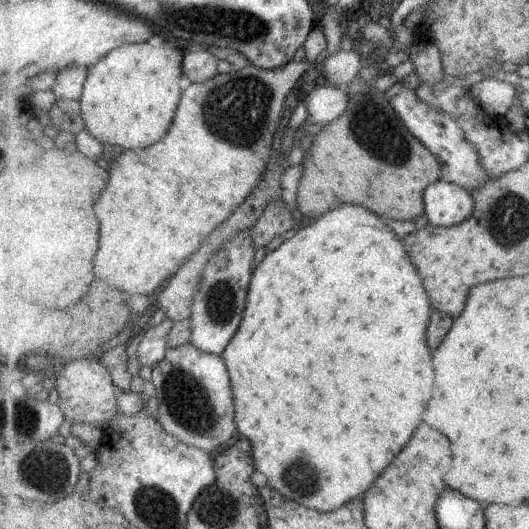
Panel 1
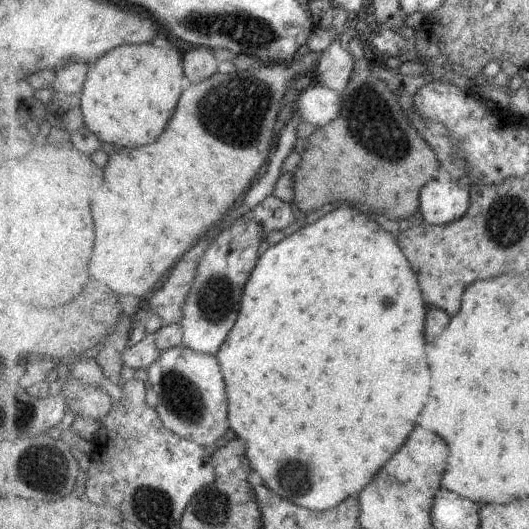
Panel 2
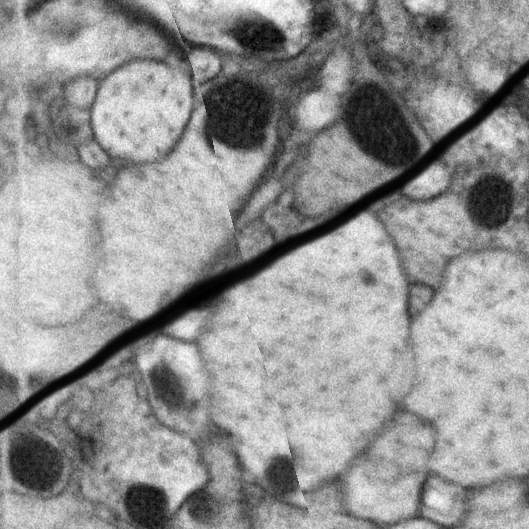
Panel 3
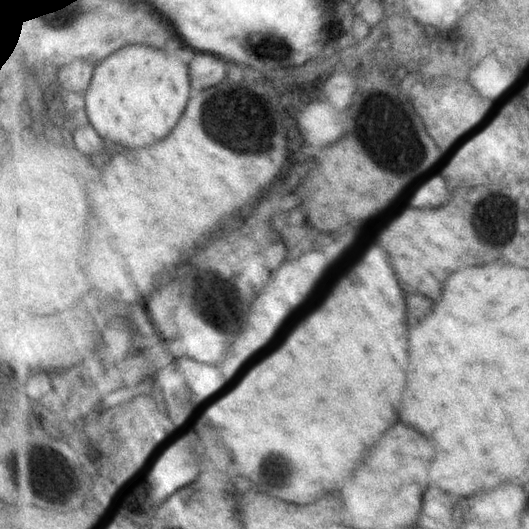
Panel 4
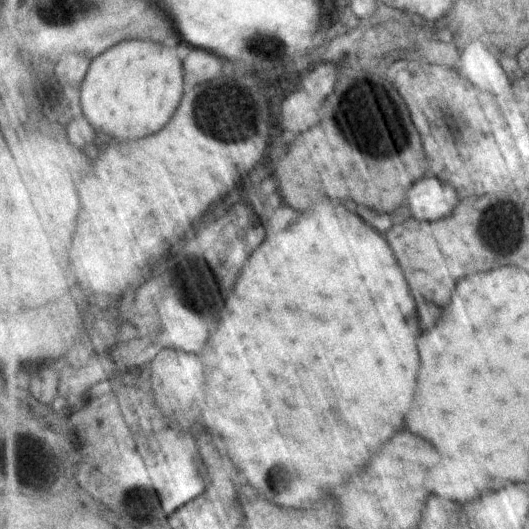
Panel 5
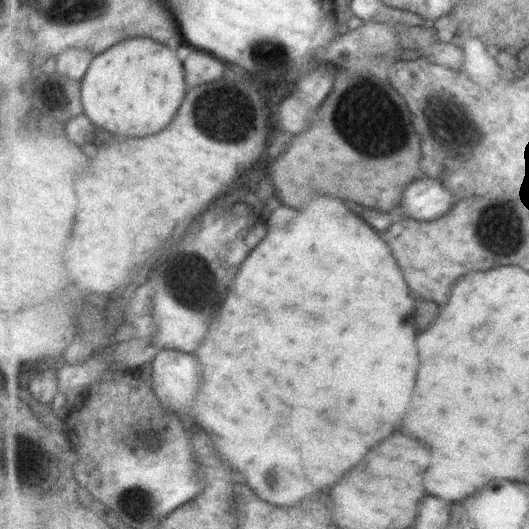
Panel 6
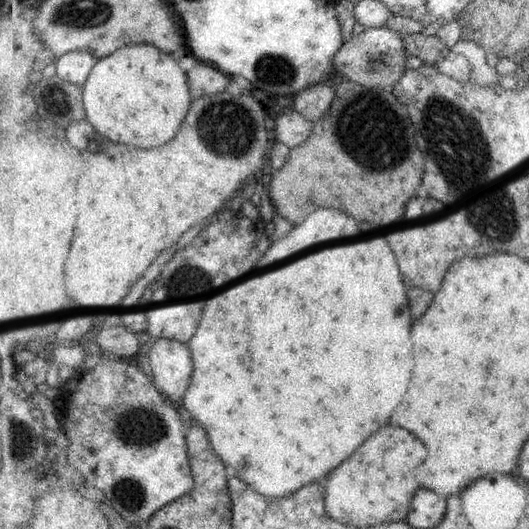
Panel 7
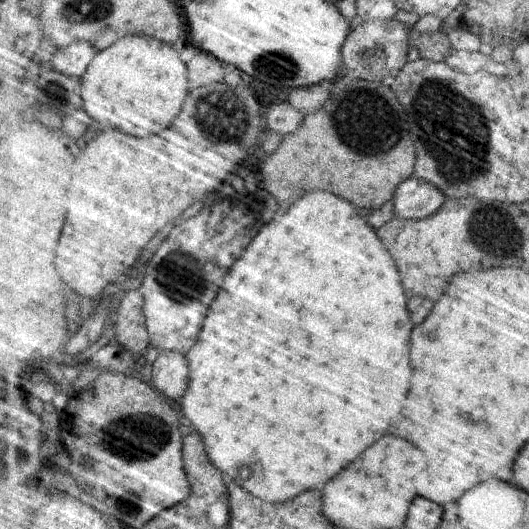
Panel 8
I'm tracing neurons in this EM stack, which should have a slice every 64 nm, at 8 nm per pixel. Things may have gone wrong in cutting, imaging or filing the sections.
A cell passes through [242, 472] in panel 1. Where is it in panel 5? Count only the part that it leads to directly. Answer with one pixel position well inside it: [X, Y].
[214, 524]

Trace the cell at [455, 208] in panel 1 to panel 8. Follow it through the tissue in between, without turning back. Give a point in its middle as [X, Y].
[415, 199]

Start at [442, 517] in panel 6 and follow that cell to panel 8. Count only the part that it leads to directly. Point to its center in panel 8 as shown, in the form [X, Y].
[426, 516]

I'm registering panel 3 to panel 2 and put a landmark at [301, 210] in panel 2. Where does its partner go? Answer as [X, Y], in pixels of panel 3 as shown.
[309, 216]

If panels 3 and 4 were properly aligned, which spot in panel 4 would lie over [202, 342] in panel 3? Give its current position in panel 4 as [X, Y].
[228, 366]

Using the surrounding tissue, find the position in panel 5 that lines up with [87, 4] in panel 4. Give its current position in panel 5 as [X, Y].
[83, 1]

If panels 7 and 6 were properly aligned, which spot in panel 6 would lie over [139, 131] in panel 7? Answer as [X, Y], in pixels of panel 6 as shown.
[136, 121]

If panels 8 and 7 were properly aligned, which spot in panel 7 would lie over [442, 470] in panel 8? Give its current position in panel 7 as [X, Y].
[440, 463]

